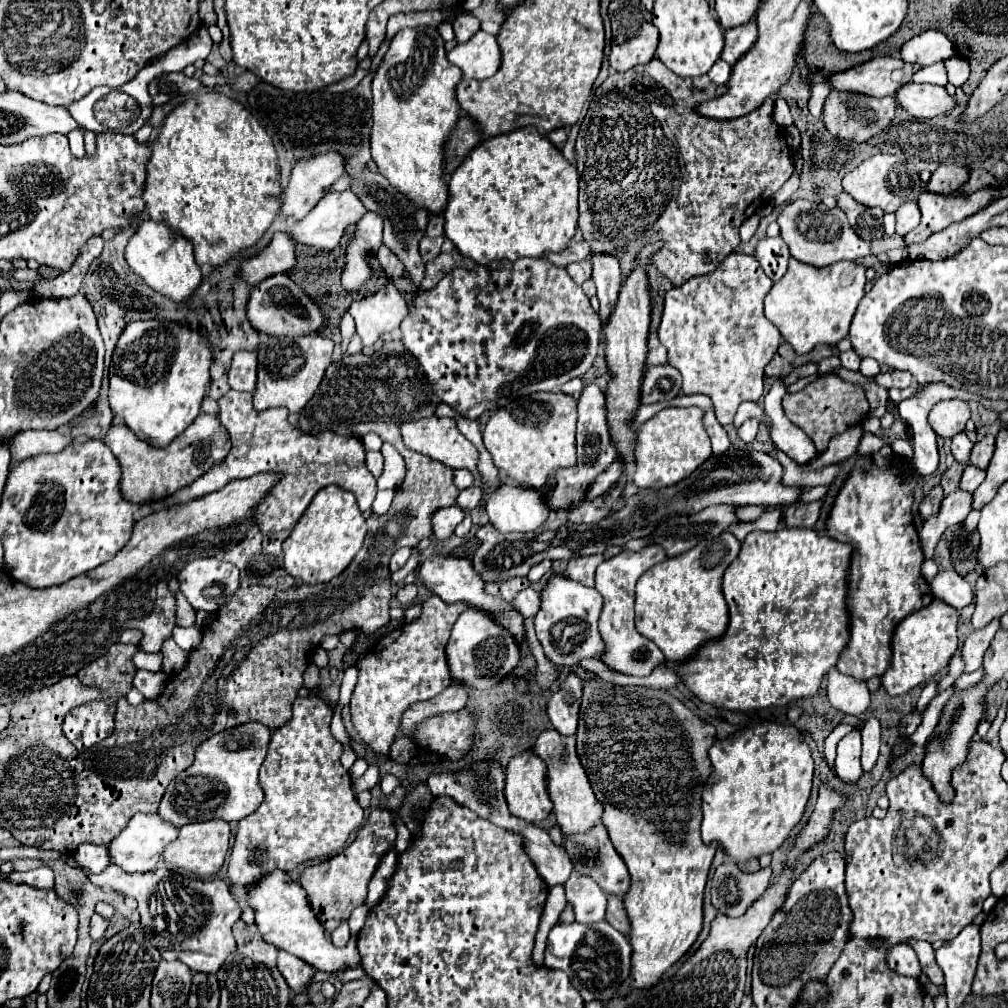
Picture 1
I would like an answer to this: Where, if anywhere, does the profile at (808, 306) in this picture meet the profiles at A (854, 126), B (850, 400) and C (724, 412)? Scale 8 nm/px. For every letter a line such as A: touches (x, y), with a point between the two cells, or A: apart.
A: apart
B: apart
C: touches (767, 317)

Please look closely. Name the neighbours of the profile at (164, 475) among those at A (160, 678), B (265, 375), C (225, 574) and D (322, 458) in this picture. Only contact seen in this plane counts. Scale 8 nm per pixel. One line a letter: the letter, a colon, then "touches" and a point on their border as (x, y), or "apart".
A: apart
B: apart
C: apart
D: touches (213, 466)

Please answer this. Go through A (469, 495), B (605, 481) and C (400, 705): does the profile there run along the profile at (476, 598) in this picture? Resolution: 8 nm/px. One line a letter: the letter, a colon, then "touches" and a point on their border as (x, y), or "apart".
A: apart
B: apart
C: touches (450, 603)

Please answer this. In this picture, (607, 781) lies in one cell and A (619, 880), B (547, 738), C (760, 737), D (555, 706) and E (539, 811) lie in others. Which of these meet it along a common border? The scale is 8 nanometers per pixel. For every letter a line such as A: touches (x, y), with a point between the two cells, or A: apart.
A: touches (619, 855)
B: touches (589, 779)
C: touches (701, 798)
D: touches (579, 708)
E: apart

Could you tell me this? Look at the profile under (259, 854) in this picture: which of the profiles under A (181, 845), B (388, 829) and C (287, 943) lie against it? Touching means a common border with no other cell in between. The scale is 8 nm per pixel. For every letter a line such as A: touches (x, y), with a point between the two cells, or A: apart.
A: touches (231, 837)
B: touches (334, 853)
C: touches (266, 873)

